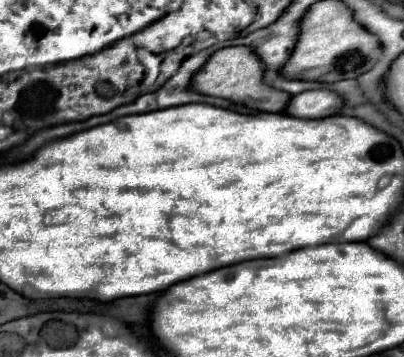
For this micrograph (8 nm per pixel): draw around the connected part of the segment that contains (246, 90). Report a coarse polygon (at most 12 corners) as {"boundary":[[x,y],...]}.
{"boundary":[[245,46],[213,52],[189,88],[259,112],[281,112],[289,94],[263,82]]}

